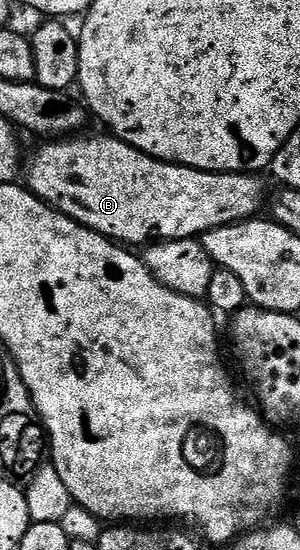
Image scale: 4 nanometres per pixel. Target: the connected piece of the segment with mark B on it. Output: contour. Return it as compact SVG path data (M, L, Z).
M101 132L93 139L73 136L68 140L49 140L33 158L29 166L28 189L32 190L42 202L73 218L88 230L104 234L106 238L137 248L140 242L149 244L158 238L192 238L214 230L220 226L230 226L236 222L256 219L267 193L261 187L260 177L252 173L222 174L211 170L196 170L177 166L173 162L161 162L128 146L123 140Z

